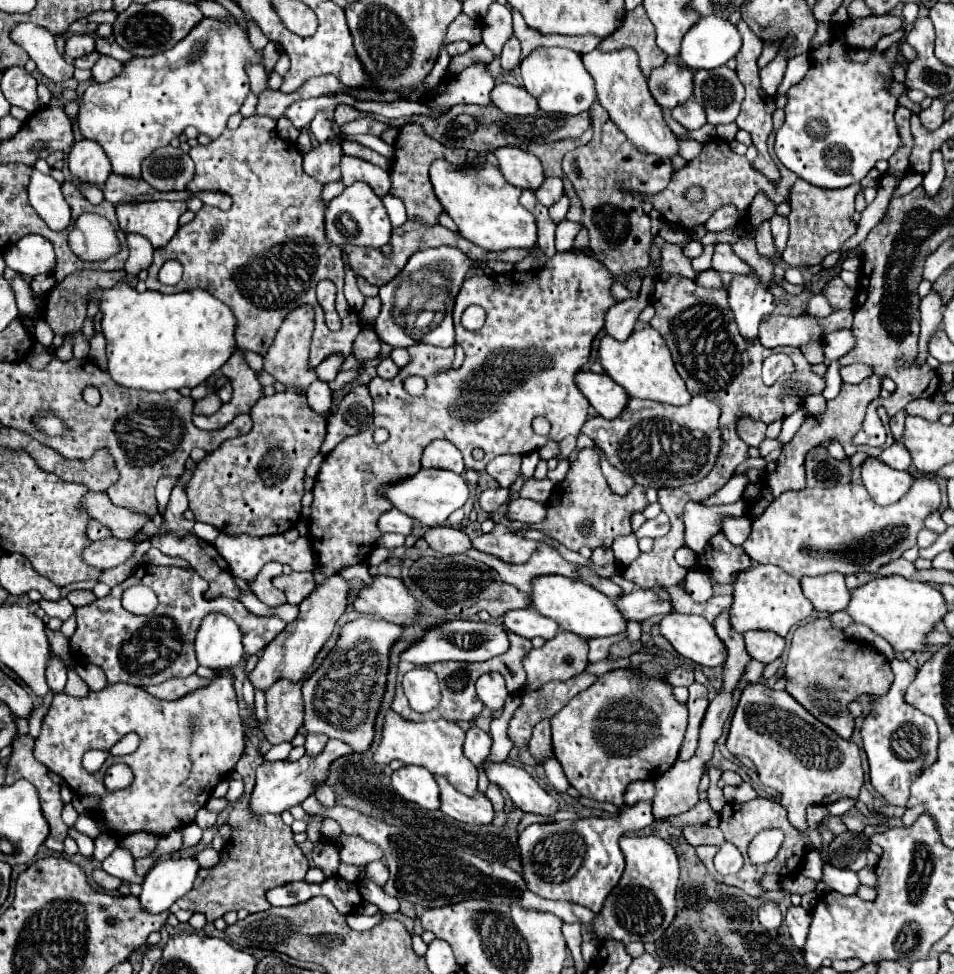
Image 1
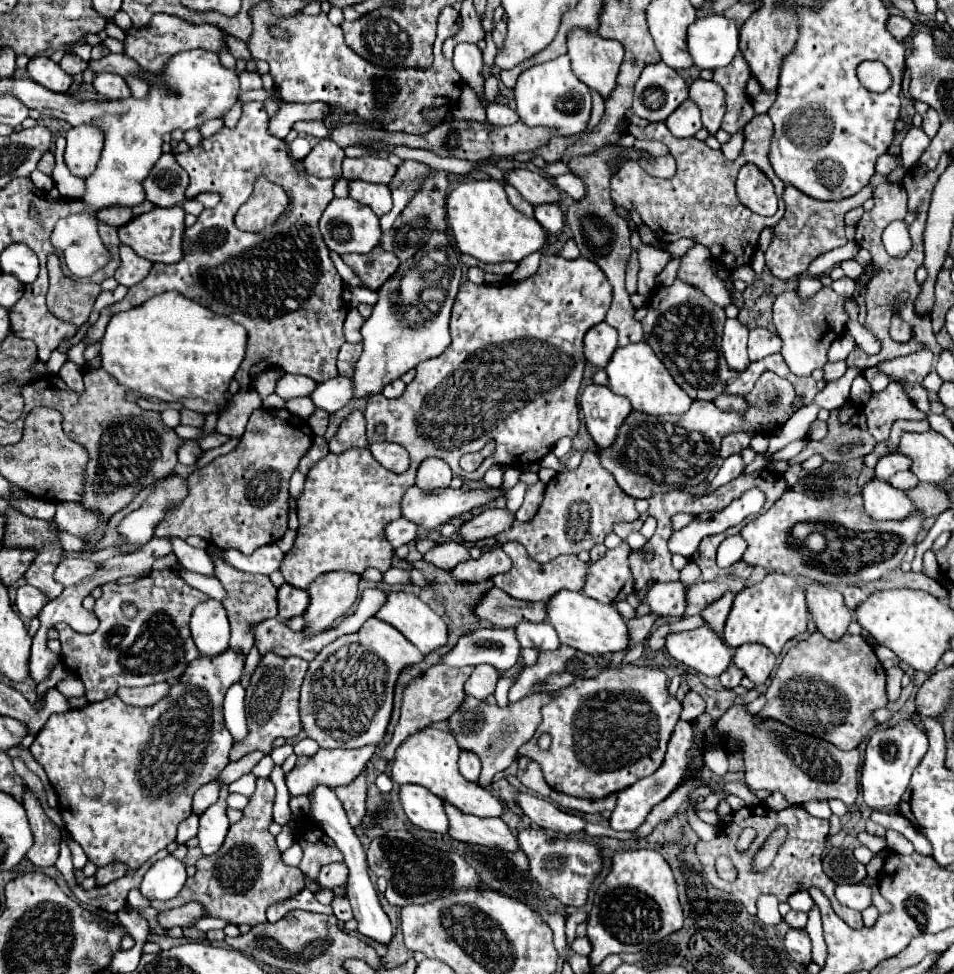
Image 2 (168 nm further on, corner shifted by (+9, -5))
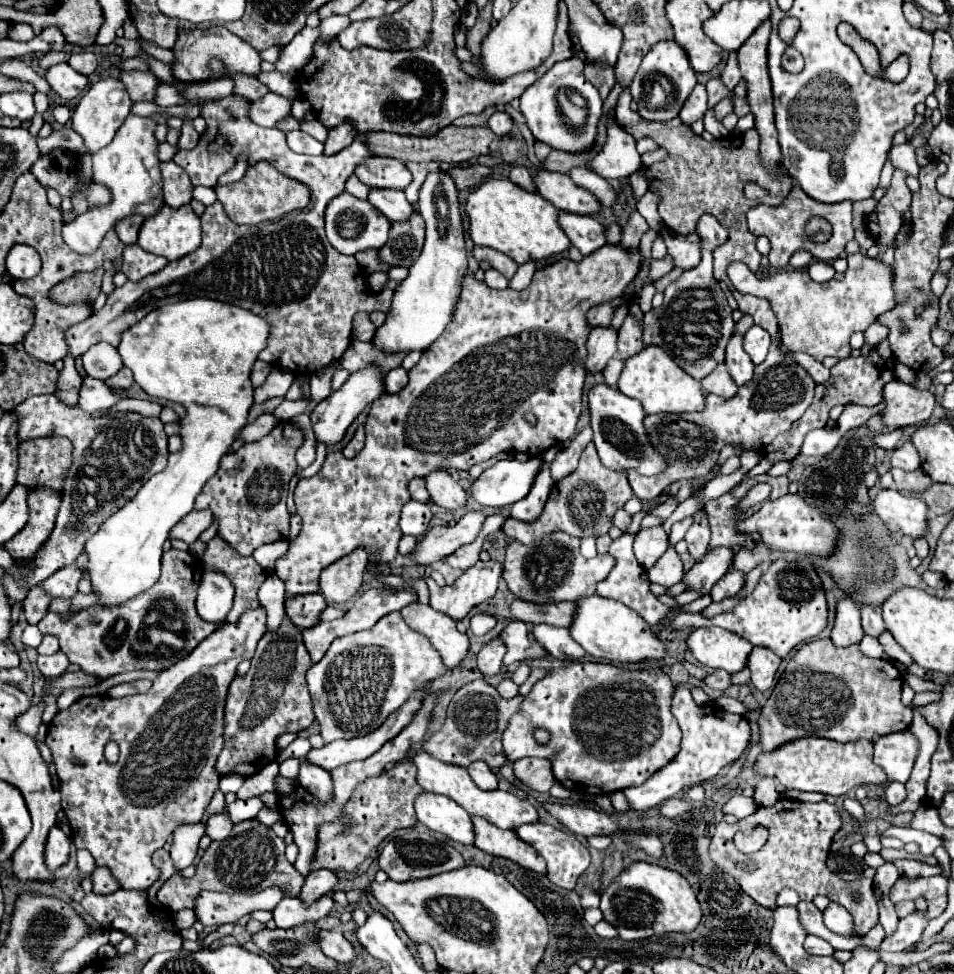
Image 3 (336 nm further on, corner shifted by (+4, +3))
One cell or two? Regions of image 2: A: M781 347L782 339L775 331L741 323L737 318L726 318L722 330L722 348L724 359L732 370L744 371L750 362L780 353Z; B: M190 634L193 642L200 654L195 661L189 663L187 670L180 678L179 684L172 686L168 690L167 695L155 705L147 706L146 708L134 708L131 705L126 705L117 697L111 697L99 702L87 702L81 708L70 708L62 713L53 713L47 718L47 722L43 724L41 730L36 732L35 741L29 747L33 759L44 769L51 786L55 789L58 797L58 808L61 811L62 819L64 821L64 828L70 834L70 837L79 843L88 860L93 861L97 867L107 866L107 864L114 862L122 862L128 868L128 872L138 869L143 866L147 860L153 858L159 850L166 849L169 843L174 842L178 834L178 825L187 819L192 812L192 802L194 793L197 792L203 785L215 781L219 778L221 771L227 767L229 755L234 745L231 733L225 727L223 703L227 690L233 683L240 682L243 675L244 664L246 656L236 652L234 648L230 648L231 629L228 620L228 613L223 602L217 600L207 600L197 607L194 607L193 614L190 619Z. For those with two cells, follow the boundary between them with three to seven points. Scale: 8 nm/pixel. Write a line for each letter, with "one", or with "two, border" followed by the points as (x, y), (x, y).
A: two, border (751, 326), (747, 335), (747, 355), (750, 361)
B: two, border (230, 648), (218, 655), (200, 656)

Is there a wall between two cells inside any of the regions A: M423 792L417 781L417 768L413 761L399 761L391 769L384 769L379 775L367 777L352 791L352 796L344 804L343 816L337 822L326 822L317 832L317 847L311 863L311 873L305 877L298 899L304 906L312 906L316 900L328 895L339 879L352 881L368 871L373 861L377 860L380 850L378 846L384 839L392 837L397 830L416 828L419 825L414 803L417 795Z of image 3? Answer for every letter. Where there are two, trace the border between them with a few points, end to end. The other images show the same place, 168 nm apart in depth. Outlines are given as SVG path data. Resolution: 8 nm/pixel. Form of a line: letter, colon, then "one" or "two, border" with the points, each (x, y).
A: two, border (311, 872), (320, 868), (329, 868), (339, 878)

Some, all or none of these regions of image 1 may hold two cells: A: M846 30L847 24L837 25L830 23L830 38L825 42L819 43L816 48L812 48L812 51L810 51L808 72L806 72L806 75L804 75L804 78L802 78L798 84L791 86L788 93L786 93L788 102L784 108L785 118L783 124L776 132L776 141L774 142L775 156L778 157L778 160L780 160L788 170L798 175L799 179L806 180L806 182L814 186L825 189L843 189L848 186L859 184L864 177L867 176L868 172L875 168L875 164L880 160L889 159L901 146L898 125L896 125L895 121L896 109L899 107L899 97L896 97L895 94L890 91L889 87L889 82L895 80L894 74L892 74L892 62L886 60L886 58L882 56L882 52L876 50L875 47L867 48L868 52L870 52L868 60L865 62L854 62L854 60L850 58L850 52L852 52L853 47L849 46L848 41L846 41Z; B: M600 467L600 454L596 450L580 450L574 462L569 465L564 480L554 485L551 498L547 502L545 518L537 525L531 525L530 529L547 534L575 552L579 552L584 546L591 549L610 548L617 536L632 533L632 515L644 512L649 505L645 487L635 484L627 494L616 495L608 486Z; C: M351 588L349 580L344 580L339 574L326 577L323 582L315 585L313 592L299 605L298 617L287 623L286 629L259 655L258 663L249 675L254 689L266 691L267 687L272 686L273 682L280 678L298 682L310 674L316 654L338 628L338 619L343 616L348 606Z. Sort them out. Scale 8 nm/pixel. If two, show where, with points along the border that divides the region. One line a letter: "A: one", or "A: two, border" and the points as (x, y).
A: one
B: one
C: one

